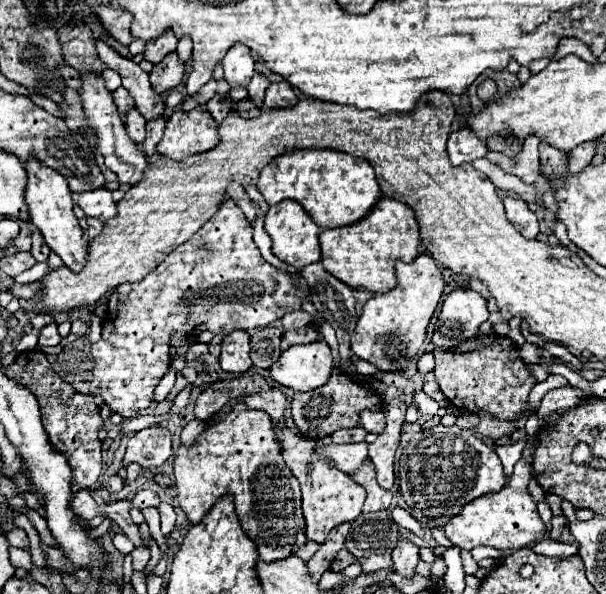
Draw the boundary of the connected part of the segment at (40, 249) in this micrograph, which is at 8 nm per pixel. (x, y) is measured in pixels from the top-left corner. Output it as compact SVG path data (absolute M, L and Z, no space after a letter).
M37 229L33 231L33 247L31 247L31 253L33 253L33 257L35 257L37 261L47 261L49 253L51 253L51 249L47 247L43 235L41 235Z

